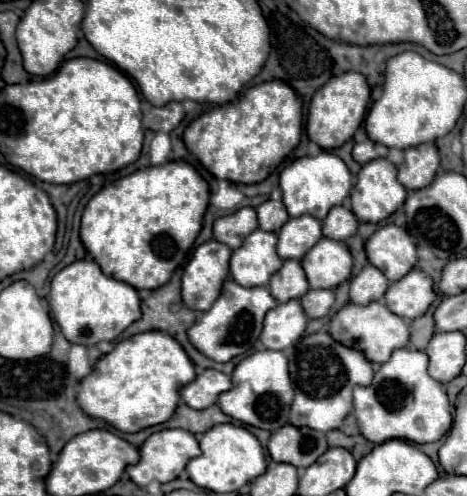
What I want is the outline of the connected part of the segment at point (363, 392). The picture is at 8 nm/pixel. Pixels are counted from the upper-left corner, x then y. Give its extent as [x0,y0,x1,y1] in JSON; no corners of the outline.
[353,348,451,444]

